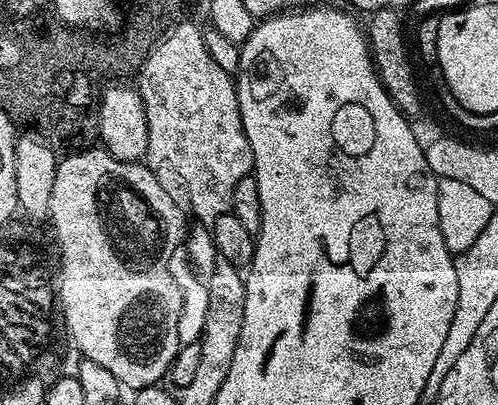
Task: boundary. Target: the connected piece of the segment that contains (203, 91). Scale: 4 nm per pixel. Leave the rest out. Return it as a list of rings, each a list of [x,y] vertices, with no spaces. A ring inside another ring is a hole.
[[[188,23],[175,24],[144,59],[138,73],[138,91],[145,106],[149,134],[147,163],[152,166],[164,163],[184,183],[197,222],[211,226],[220,215],[230,212],[234,188],[242,182],[242,178],[253,175],[254,161],[246,130],[242,126],[233,77],[228,76],[214,58],[210,58],[203,31]]]

